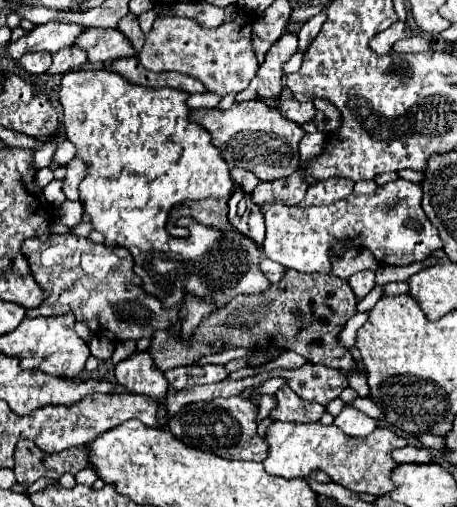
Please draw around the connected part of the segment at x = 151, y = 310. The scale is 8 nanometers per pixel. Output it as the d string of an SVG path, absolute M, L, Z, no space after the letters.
M46 235L46 239L26 239L22 251L28 257L36 283L50 293L40 307L28 309L28 317L72 311L76 321L86 321L92 333L104 335L114 343L152 337L154 331L168 329L180 319L182 307L166 309L160 299L144 291L142 281L132 271L132 255L124 247L110 249L76 235Z

